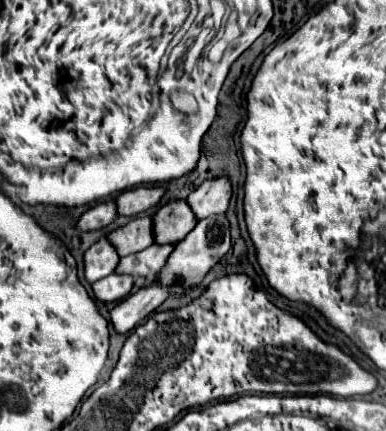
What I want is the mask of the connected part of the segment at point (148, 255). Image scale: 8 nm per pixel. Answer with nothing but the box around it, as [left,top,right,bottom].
[115,244,173,280]

